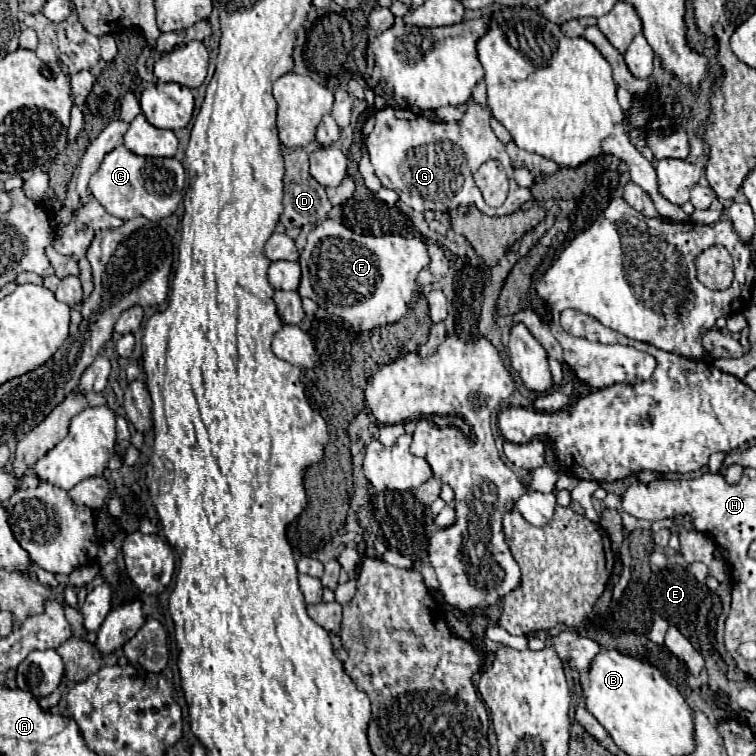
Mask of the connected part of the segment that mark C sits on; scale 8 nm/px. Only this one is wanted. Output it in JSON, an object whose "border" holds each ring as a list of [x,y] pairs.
{"border":[[[124,145],[110,151],[104,161],[100,163],[98,171],[90,177],[90,193],[94,199],[114,217],[120,217],[122,221],[134,219],[138,215],[160,221],[168,215],[172,215],[178,209],[178,203],[182,201],[182,189],[186,183],[184,167],[174,157],[160,159],[160,157],[140,157],[130,153]]]}

